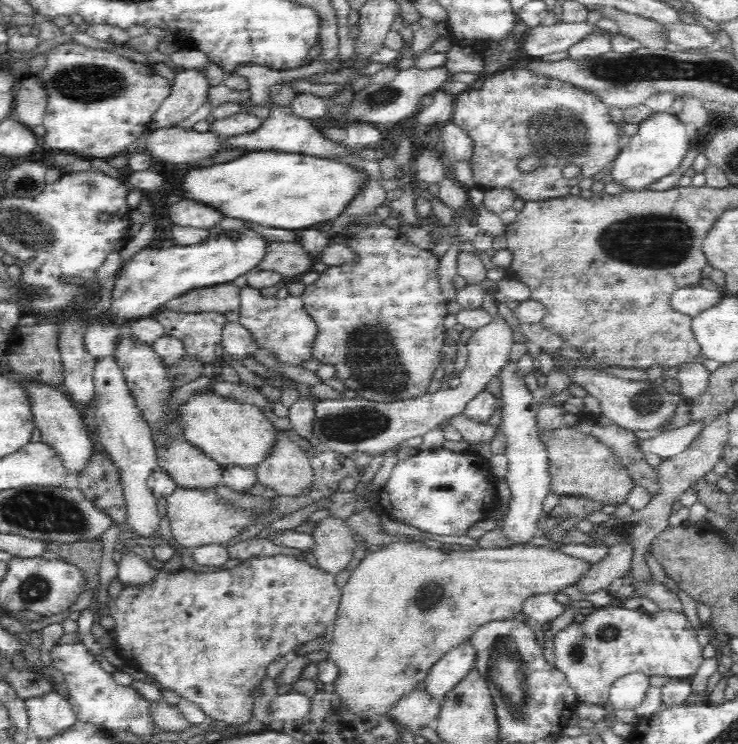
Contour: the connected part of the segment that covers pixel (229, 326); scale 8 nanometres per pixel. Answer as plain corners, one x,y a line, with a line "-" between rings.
238,321
225,322
221,343
225,354
231,354
232,358
239,361
246,356
252,356
258,349
248,329

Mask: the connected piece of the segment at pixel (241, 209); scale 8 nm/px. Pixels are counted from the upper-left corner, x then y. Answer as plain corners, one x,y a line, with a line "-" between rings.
250,151
239,158
208,167
196,166
182,178
179,192
183,199
194,199
214,209
224,217
250,221
269,228
293,230
321,227
331,223
347,209
349,202
364,188
364,179
350,164
333,159
316,158
284,151

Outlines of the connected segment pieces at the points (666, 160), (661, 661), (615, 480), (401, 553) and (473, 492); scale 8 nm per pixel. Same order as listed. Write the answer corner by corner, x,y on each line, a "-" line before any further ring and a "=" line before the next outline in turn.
671,110
656,111
638,123
638,131
634,136
625,139
609,173
615,182
623,186
623,190
648,189
650,184
659,178
679,170
680,162
686,156
692,138
692,133
678,115
=
607,605
596,608
586,615
583,622
572,623
553,637
555,667
565,674
576,693
579,703
604,707
609,702
609,692
616,680
630,673
644,673
650,676
669,676
671,680
680,680
697,674
705,659
703,647
698,643
696,629
683,611
663,610
655,614
643,613
635,609
=
561,427
548,433
540,433
539,438
546,446
551,477
551,492
560,497
586,498
600,505
618,506
627,502
635,488
627,469
620,459
598,439
584,435
573,427
=
394,542
395,544
387,545
382,548
370,549
362,560
360,565
351,572
351,577
347,583
341,588
341,601
339,602
338,612
334,619
334,628
330,634
331,643
326,649
329,658
332,659
338,667
339,673
333,682
334,693
343,704
344,710
357,714
362,718
368,716
386,716
390,718
390,710
404,696
414,693
418,688
418,684
422,684
428,676
429,670
442,658
448,654
452,648
468,641
480,626
484,626
487,622
498,621
503,619
517,618
522,610
524,600
530,596
538,596
538,594
555,594
576,584
583,576
591,570
593,564
586,562
582,558
574,558
568,556
564,552
558,552
548,547
538,547
532,544
519,545
510,548
479,548
473,550
461,550
456,548
449,554
443,554
440,550
433,550
426,546
416,544
416,542
=
444,448
419,451
408,460
399,460
393,467
388,483
379,489
378,507
394,519
430,534
466,536
470,526
489,518
497,507
497,480
492,476
488,466
489,462
486,459
469,452
454,453

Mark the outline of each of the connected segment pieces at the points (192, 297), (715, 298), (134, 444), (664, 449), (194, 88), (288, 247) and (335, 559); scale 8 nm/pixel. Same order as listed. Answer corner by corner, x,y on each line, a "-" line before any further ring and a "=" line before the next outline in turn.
234,283
214,285
203,289
194,289
179,297
168,301
162,310
171,310
176,313
203,313
239,310
240,289
=
698,284
679,288
672,293
670,301
674,311
694,318
697,314
720,302
721,299
722,294
718,289
710,290
=
112,355
97,359
93,372
95,386
96,427
98,444
110,456
119,470
123,496
126,501
125,522
139,537
158,537
156,530
160,522
156,497
146,482
153,468
157,466
157,447
151,436
151,429
136,409
136,403
126,384
124,375
=
691,422
682,428
668,430
658,434
656,438
650,440
639,440
637,446
643,454
654,454
661,461
672,459
674,456
685,452
692,442
704,431
707,426
705,422
=
185,70
176,74
171,93
152,115
149,130
177,126
194,114
204,102
211,85
200,70
=
272,241
268,244
268,250
259,267
260,270
277,272
283,277
292,278
312,270
314,262
314,257
296,241
=
333,516
322,519
318,522
317,527
311,533
313,536
313,546
311,547
312,556
316,559
318,569
336,576
338,572
346,569
353,557
353,551
358,544
353,537
355,533
344,523
344,518
334,518

